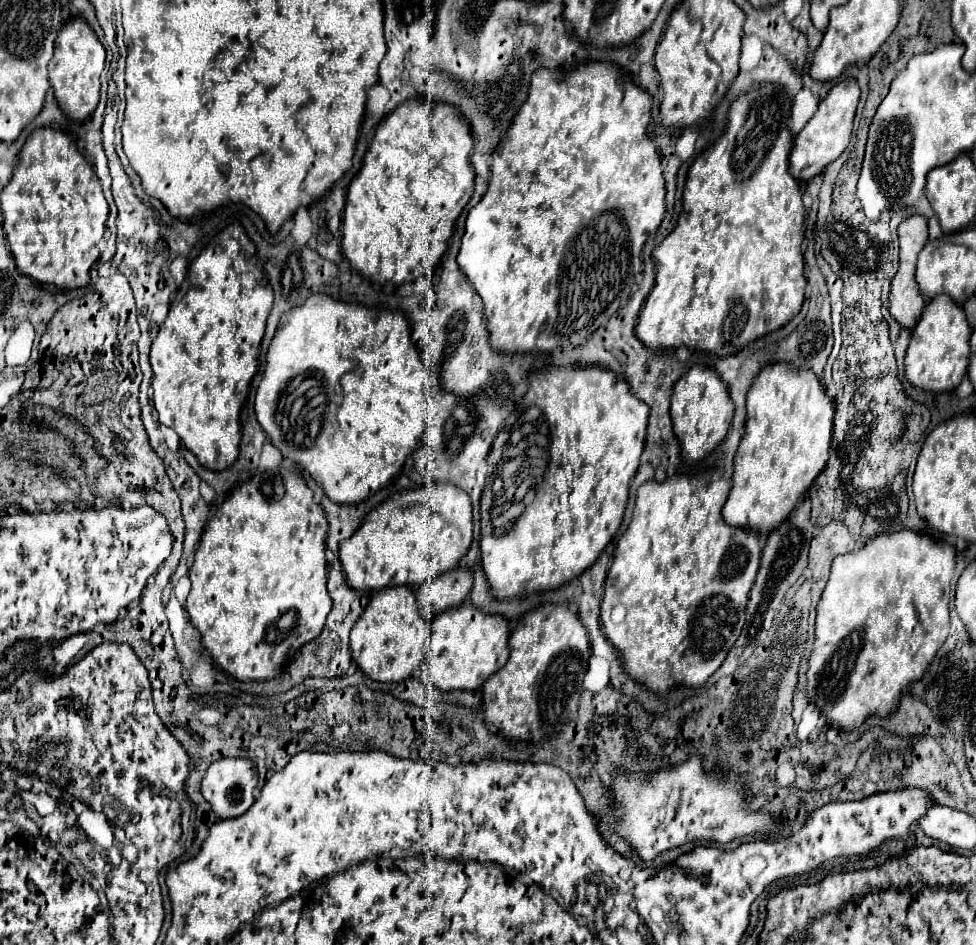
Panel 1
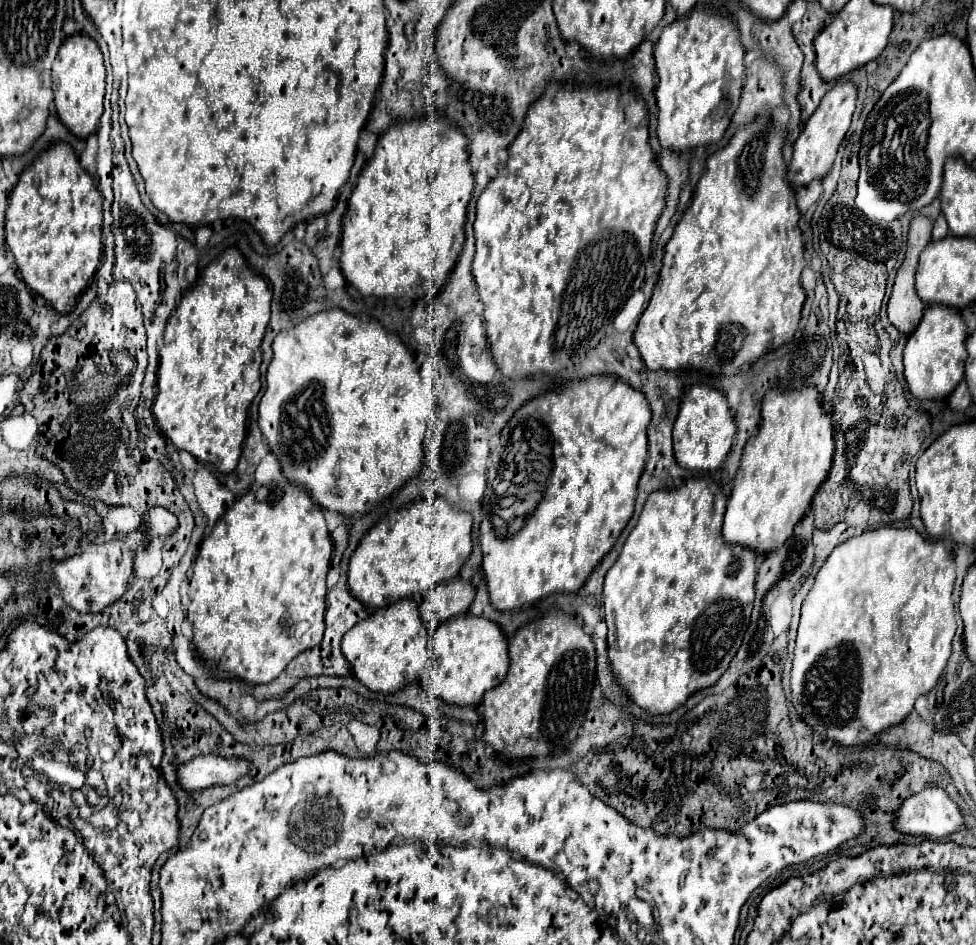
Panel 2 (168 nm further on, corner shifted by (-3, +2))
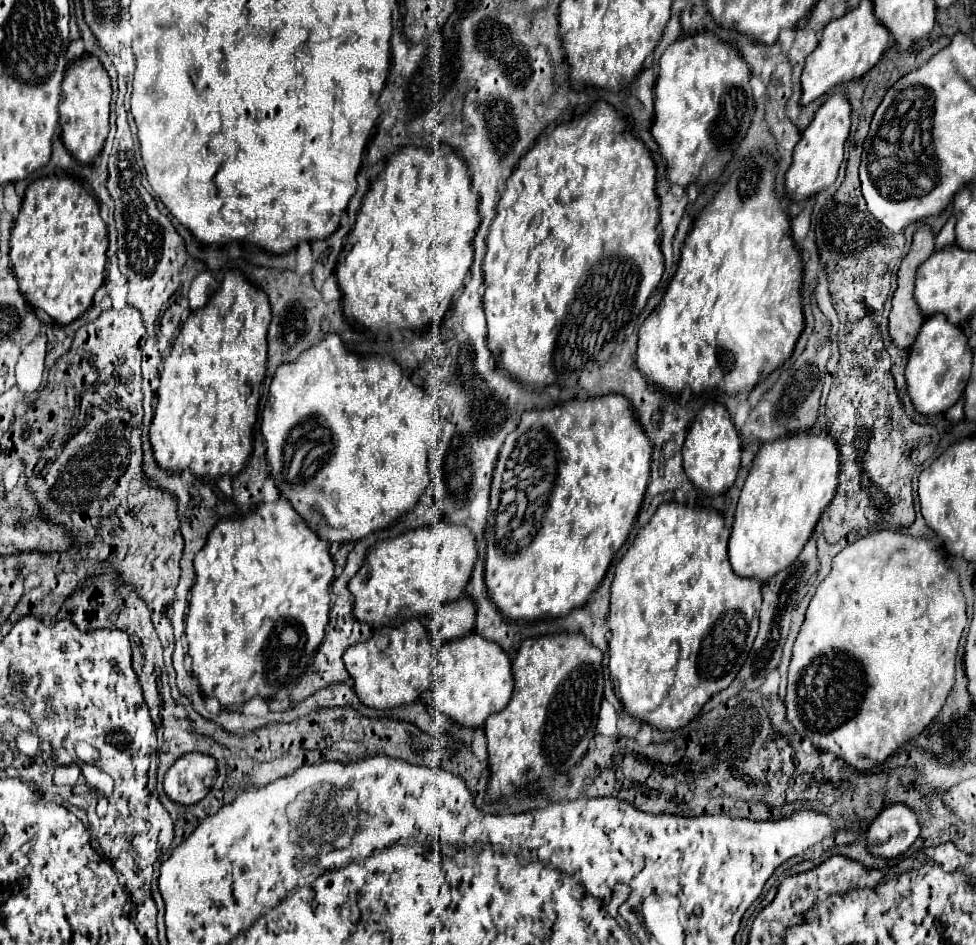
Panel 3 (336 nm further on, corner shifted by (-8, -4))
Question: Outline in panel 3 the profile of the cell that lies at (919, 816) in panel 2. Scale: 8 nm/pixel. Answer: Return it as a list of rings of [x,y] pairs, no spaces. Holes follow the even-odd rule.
[[[905,804],[883,808],[867,828],[867,850],[875,858],[895,858],[903,854],[917,838],[917,816]]]

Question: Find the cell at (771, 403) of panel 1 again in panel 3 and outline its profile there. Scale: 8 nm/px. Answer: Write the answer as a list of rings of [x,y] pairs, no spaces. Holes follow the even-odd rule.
[[[795,432],[781,442],[767,442],[761,446],[753,460],[753,468],[745,480],[739,496],[735,522],[729,537],[729,562],[739,576],[753,576],[761,582],[773,578],[793,564],[797,554],[801,554],[805,542],[811,538],[823,510],[835,496],[839,476],[839,450],[837,444],[823,434]]]

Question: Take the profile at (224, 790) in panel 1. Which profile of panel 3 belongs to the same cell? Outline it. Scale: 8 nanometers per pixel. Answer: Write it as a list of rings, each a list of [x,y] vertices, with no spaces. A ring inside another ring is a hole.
[[[185,754],[165,774],[163,790],[177,804],[197,804],[217,776],[217,762],[207,754]]]

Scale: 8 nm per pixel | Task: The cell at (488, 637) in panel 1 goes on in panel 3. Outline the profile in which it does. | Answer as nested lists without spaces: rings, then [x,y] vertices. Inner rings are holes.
[[[473,632],[465,638],[445,642],[437,653],[437,660],[438,678],[431,690],[431,706],[445,718],[467,728],[479,728],[491,714],[501,712],[509,704],[513,692],[511,662],[495,642],[485,642],[481,634]]]

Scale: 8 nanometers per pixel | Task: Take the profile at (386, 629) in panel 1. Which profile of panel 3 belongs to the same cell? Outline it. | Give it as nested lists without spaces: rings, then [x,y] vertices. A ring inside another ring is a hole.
[[[407,620],[397,628],[375,630],[367,642],[351,646],[343,654],[343,662],[353,678],[357,698],[369,708],[385,710],[415,702],[431,686],[431,672],[435,670],[437,658],[433,656],[425,626],[419,620]]]

